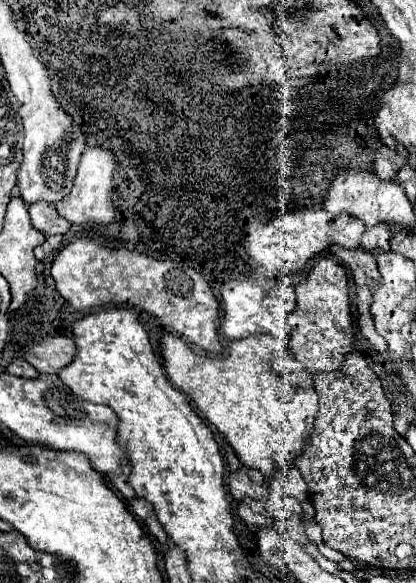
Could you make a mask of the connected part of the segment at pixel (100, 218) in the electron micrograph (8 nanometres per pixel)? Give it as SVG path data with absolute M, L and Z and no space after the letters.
M93 146L87 148L81 156L79 170L73 182L73 190L57 204L57 212L65 216L71 224L83 224L83 222L101 222L107 224L113 220L113 200L111 200L111 190L113 190L113 176L117 170L119 162L117 156L105 148L105 146Z

